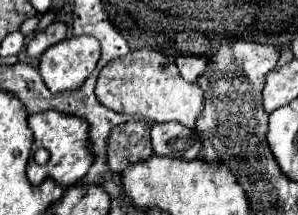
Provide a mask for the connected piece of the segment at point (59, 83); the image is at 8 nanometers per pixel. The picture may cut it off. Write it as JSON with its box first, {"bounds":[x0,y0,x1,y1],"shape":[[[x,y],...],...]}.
{"bounds":[40,36,100,94],"shape":[[[74,36],[50,46],[40,56],[40,76],[52,94],[80,88],[96,68],[100,44],[96,38]]]}

